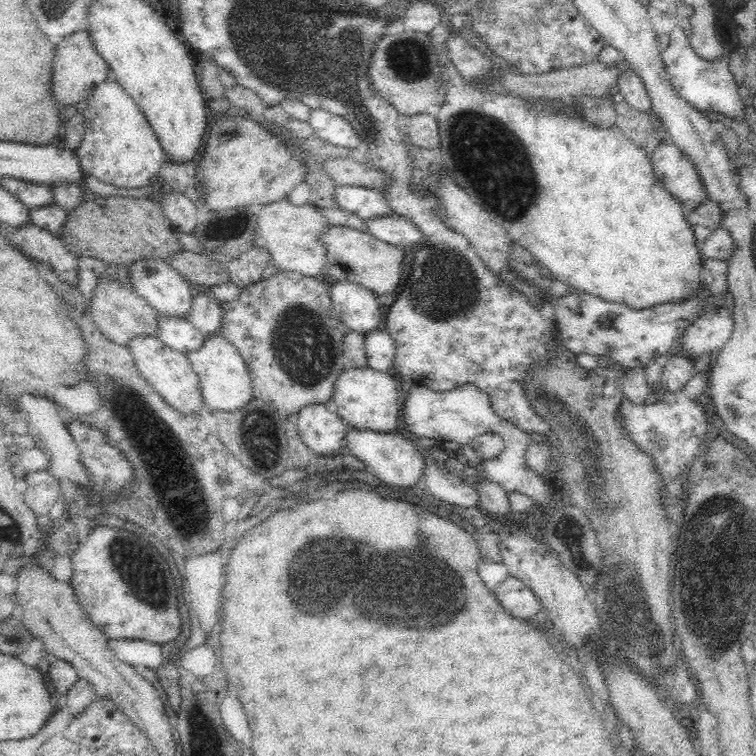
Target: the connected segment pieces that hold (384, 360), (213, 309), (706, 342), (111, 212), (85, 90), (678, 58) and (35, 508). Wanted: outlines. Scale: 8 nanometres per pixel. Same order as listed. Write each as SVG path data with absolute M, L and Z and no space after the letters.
M384 328L377 329L365 336L365 353L368 366L380 372L393 369L395 342Z
M196 290L186 317L194 328L206 336L217 334L223 324L221 303L212 298L210 293Z
M717 306L698 317L682 337L682 347L688 358L710 354L712 357L732 337L734 327L732 311Z
M98 196L93 201L85 199L67 214L62 233L57 237L62 245L77 258L96 259L112 267L130 266L142 258L155 257L166 260L183 250L175 238L175 228L166 219L162 206L146 198Z
M88 30L71 34L63 38L56 45L56 52L52 64L52 94L54 100L64 106L76 105L80 100L87 96L100 84L110 77L110 72L106 61L100 56L100 53L92 46L92 39Z
M677 25L669 35L670 45L661 55L665 62L665 69L673 84L674 90L686 102L690 103L701 111L722 112L730 118L742 118L744 114L744 104L738 95L738 85L734 82L734 77L728 69L729 55L724 55L723 59L717 61L706 61L694 52L689 37L684 33L684 29Z
M47 469L28 470L23 479L28 484L23 492L24 502L35 515L48 515L52 506L62 500L61 484Z

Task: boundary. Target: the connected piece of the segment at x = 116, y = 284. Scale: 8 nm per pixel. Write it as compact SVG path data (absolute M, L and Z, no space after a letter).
M98 276L94 294L89 299L91 317L104 337L116 344L126 345L126 342L139 335L157 337L157 310L148 304L133 287L109 276Z

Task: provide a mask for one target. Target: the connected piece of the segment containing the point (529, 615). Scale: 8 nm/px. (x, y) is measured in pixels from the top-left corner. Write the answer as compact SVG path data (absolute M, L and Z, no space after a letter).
M511 574L493 590L493 593L500 606L520 620L530 622L542 609L541 602L534 591Z

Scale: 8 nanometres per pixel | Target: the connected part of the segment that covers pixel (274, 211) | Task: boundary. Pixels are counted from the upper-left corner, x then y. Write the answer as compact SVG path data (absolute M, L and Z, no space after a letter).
M286 199L272 202L260 208L257 223L252 246L267 250L269 264L276 267L278 273L296 272L304 276L324 278L328 255L320 243L319 235L330 226L312 202L302 206L295 206Z

